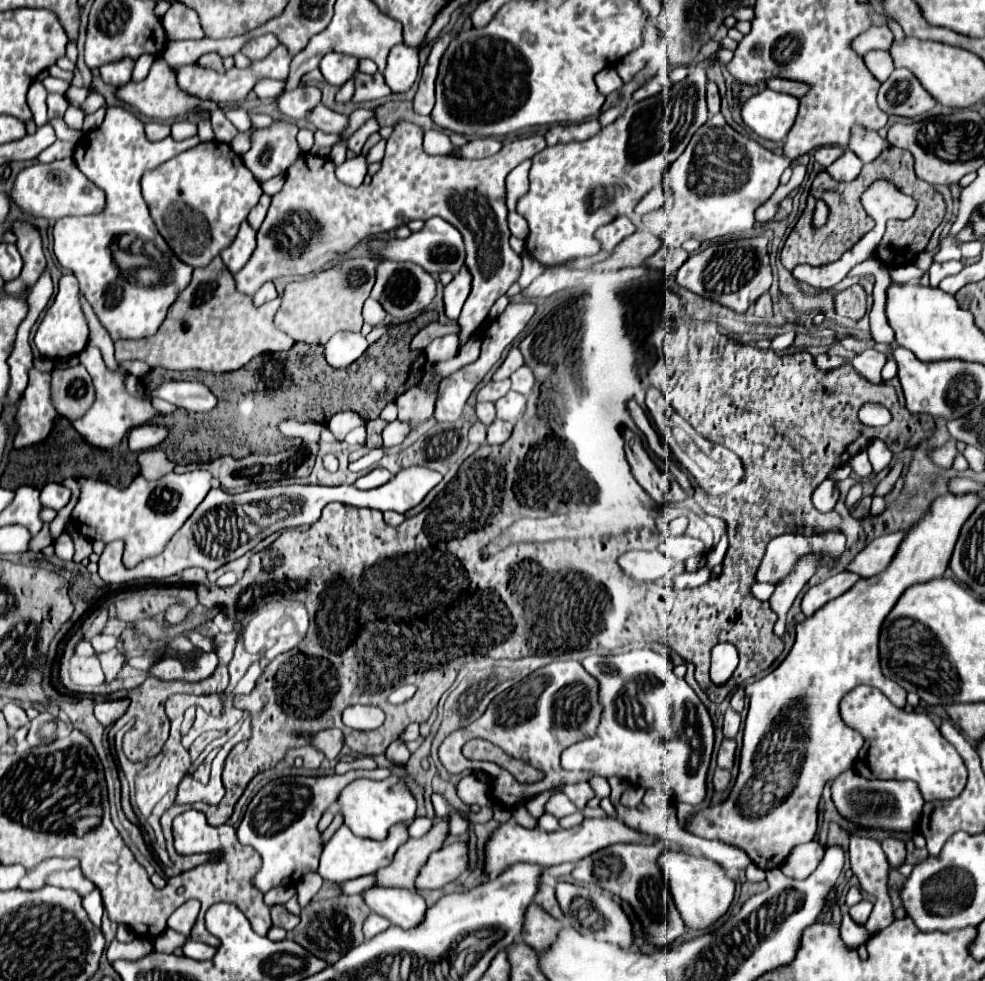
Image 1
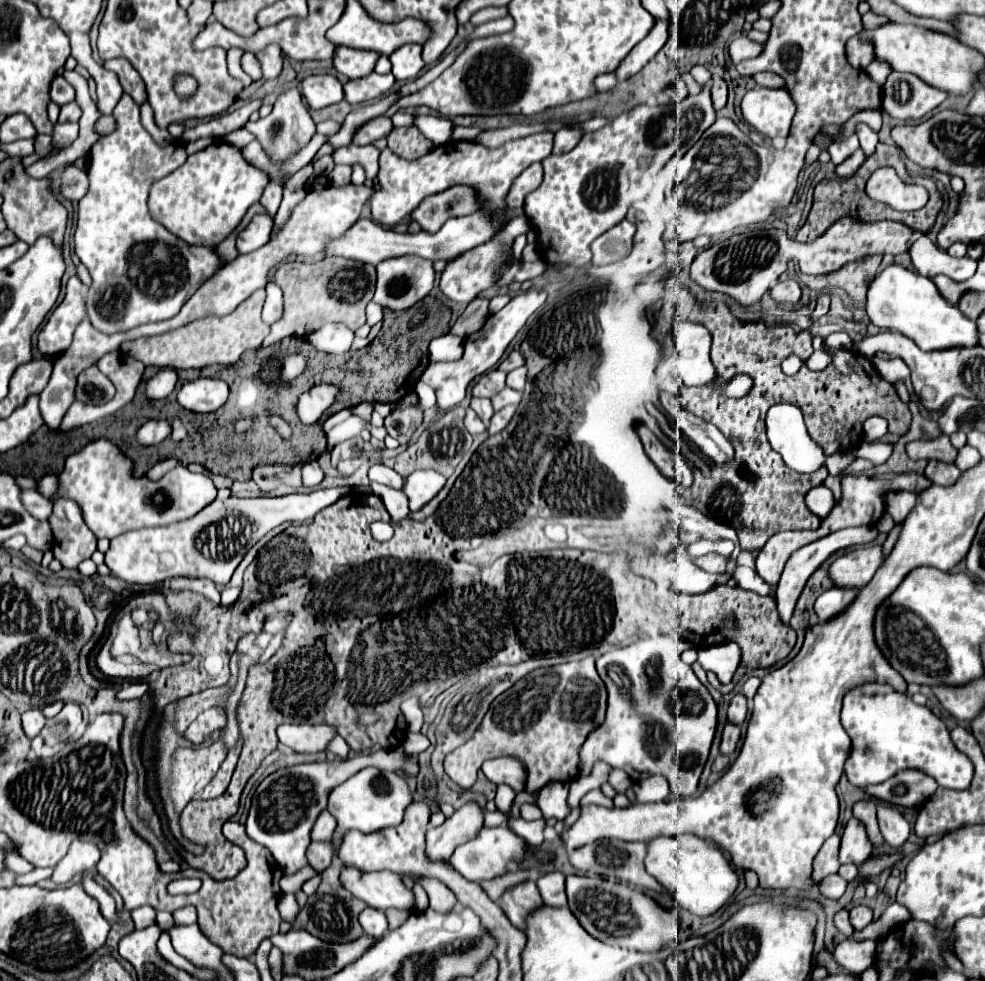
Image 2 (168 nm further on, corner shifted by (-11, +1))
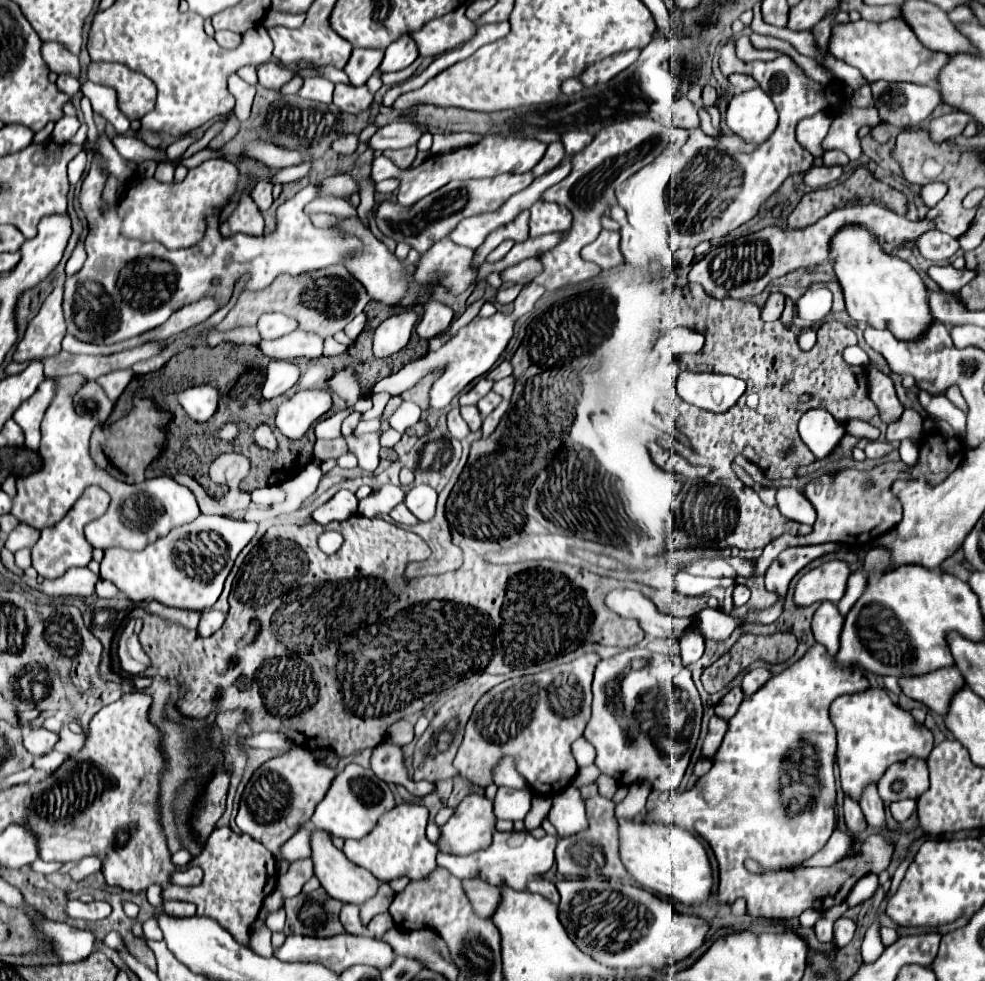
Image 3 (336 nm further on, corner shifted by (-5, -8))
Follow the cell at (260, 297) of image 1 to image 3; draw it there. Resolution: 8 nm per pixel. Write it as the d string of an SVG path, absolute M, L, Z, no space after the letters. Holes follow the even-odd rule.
M265 313L257 321L257 329L263 339L277 339L297 329L297 321L289 319L283 313Z

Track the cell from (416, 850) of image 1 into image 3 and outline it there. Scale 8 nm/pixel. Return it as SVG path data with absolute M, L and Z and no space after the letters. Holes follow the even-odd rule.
M471 793L457 805L451 819L441 827L437 847L451 855L469 855L485 849L495 831L495 821L493 803L487 797Z

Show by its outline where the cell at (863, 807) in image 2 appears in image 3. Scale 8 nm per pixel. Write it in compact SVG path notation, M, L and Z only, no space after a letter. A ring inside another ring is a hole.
M871 687L863 693L857 695L841 695L831 703L831 721L837 729L837 765L841 771L841 787L847 797L853 801L861 801L861 795L865 787L877 785L883 773L887 771L889 765L897 761L905 761L909 757L919 757L919 759L929 759L929 753L933 749L933 733L919 721L913 719L913 715L899 705L895 705L887 691L881 687Z

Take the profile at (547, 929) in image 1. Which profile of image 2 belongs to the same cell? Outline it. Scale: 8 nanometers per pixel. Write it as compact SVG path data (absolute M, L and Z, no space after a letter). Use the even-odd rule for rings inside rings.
M525 880L525 882L517 884L515 888L509 888L507 892L503 892L501 902L499 902L503 912L511 920L511 924L519 930L523 930L523 926L525 926L525 922L523 922L525 916L541 904L543 904L543 900L539 896L539 890L537 890L535 882L531 882L531 880Z

